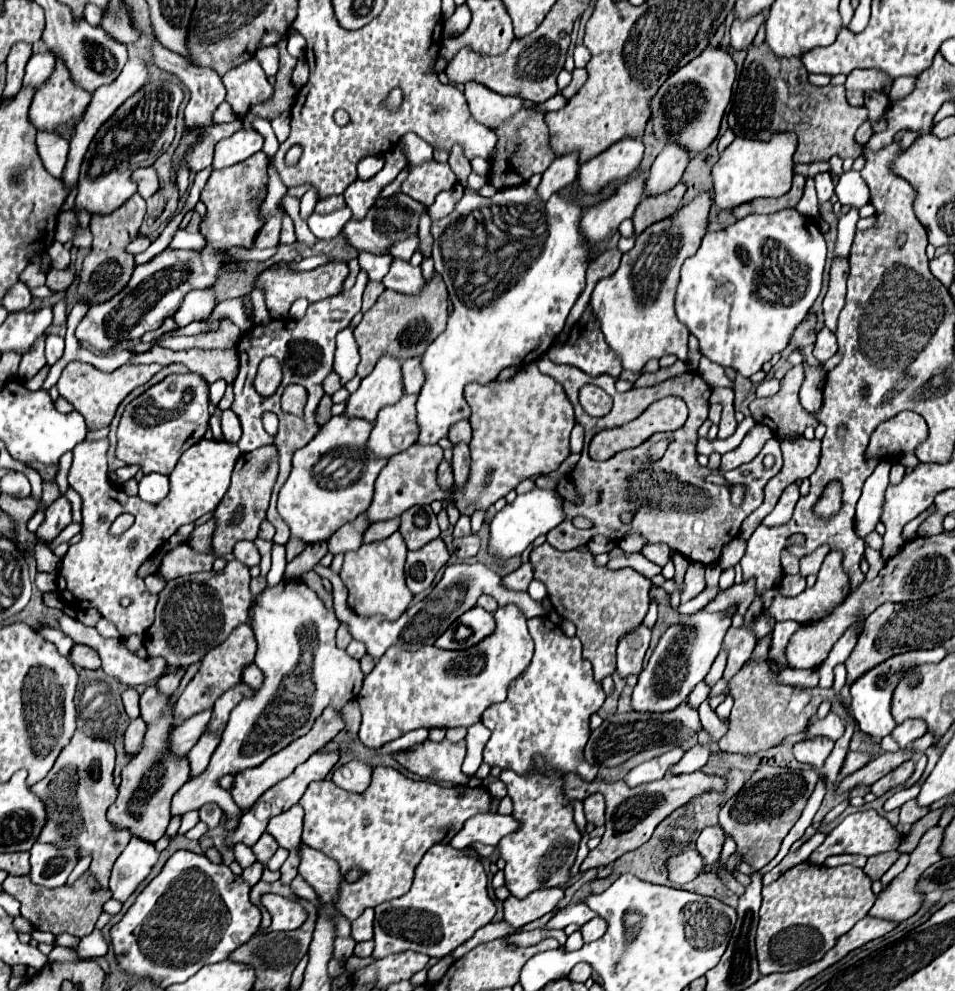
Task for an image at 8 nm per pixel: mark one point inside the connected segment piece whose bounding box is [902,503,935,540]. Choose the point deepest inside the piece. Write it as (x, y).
(909, 530)

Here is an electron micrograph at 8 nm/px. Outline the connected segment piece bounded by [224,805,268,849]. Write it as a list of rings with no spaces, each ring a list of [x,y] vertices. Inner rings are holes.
[[[256,805],[250,807],[248,811],[244,811],[244,815],[240,817],[238,827],[226,837],[226,841],[224,841],[226,847],[232,849],[236,843],[244,843],[244,845],[252,847],[260,839],[260,835],[266,831],[268,821],[258,821],[254,813],[256,813]]]

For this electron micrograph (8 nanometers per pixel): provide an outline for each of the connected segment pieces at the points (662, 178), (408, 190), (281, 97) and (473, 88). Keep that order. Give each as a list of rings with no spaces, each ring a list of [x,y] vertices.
[[[668,143],[650,167],[650,173],[646,179],[646,195],[658,195],[662,191],[672,189],[680,181],[690,159],[692,155],[686,147]]]
[[[434,159],[420,165],[408,167],[408,177],[402,181],[402,193],[430,207],[440,191],[448,191],[456,185],[456,175],[448,163],[438,163]]]
[[[282,39],[275,46],[279,50],[280,59],[274,93],[272,93],[270,99],[266,99],[266,101],[261,103],[264,105],[256,105],[250,111],[254,116],[266,119],[266,121],[272,121],[280,113],[288,111],[294,105],[296,95],[298,95],[296,94],[297,90],[291,85],[290,78],[294,70],[293,68],[296,66],[297,59],[288,53],[286,49],[287,39]]]
[[[466,83],[464,95],[466,95],[472,117],[490,129],[506,121],[506,117],[516,115],[522,109],[520,97],[504,97],[476,83]]]

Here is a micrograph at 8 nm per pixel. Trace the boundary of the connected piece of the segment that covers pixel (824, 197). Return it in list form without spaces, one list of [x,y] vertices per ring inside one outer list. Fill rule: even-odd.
[[[818,173],[814,177],[815,188],[820,203],[828,201],[832,195],[834,195],[834,183],[832,183],[832,177],[830,173]]]

